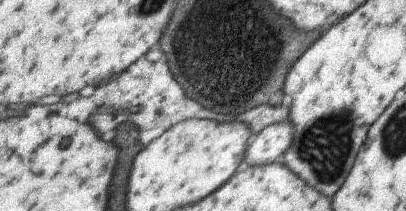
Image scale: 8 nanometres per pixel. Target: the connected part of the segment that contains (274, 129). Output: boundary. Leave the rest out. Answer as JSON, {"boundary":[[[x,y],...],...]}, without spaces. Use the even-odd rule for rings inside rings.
{"boundary":[[[289,118],[267,126],[255,134],[255,140],[249,144],[243,161],[251,166],[278,161],[287,152],[287,148],[291,146],[293,134],[295,134],[295,128],[289,122]]]}

